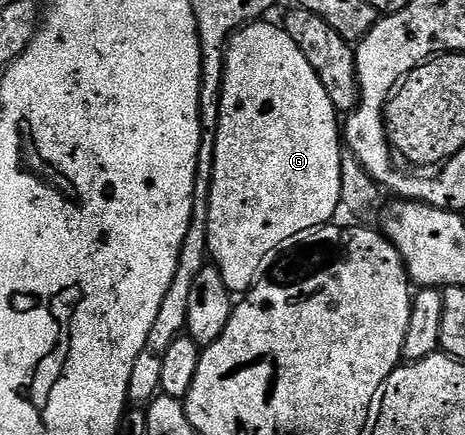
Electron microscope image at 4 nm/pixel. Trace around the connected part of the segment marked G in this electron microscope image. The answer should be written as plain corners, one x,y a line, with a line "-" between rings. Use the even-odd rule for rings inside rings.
262,19
250,23
244,29
237,30
229,39
225,51
225,74
221,84
221,106
219,107
219,123
217,124
217,138
215,139
215,167
213,168
213,182
209,192
209,251
208,256
212,264
216,265
219,275
223,275
223,283
234,295
244,295
253,288
255,282
262,276
267,255
271,255
287,239
295,235
306,233
312,229
320,229
322,225
330,224
342,208
341,203
341,155
343,152
343,129
339,124
337,108
331,103
327,91
323,91
323,83
319,83
319,75
307,63
303,51
295,47
295,39
287,35
287,31
280,24
268,25
268,20

